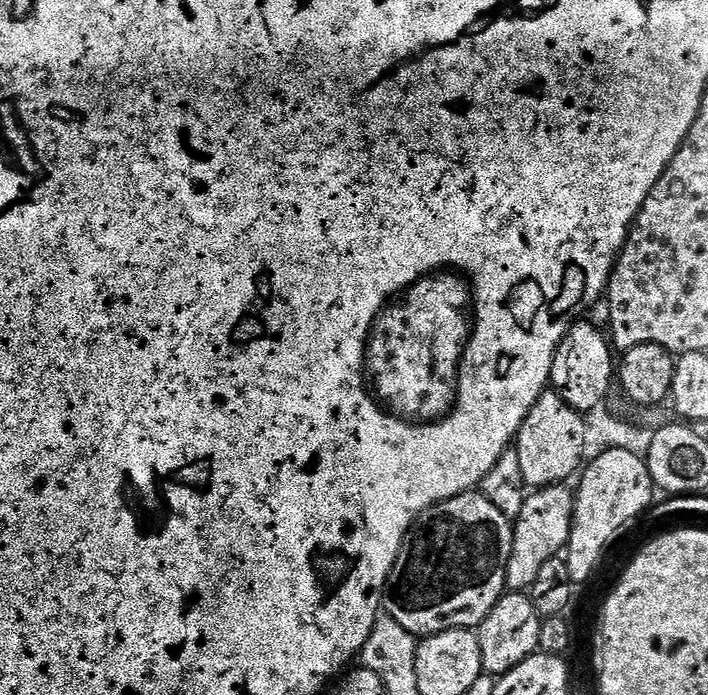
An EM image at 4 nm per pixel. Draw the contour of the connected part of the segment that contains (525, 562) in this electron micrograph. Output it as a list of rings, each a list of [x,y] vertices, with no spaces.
[[[567,485],[551,486],[531,493],[514,522],[513,550],[506,564],[509,591],[527,591],[540,576],[546,562],[567,547],[575,511],[575,493]]]

